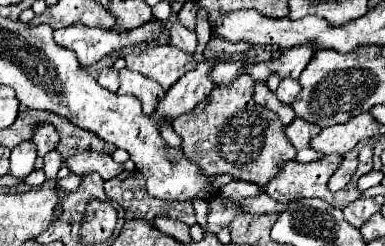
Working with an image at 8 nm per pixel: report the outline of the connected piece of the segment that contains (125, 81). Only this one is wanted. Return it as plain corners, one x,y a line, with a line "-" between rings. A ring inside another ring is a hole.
128,68
120,70
120,88
118,94
132,94
142,102
142,108
148,116
156,112
158,102
164,98
164,88
156,84
156,80
150,80
138,72
132,72

